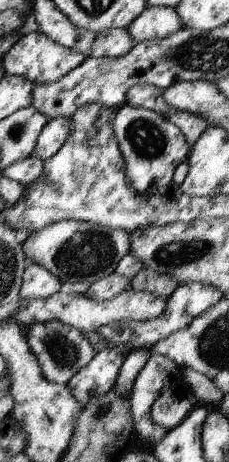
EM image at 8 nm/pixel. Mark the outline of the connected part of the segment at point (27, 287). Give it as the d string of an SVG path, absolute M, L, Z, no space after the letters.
M27 262L19 299L49 299L61 285L62 281L45 266Z

